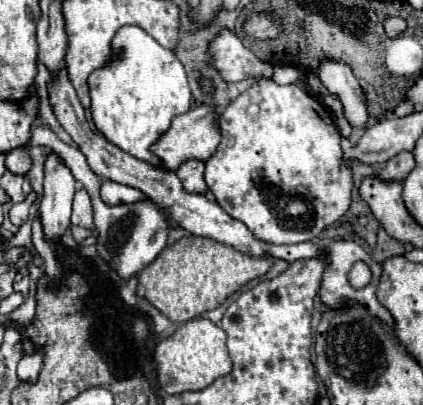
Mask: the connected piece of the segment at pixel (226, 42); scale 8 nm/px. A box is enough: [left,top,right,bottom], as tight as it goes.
[209,30,273,82]

